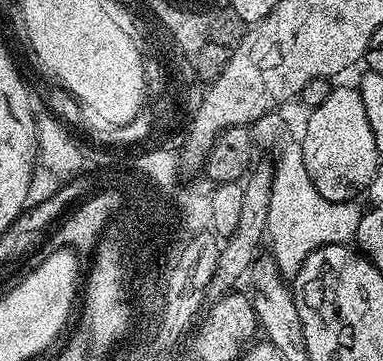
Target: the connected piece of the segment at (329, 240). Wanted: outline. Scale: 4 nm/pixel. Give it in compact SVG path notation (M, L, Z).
M292 143L280 153L272 165L272 190L270 191L270 215L268 216L267 244L272 244L270 256L278 263L278 271L286 279L294 278L308 255L318 247L348 245L355 242L358 223L365 210L356 206L355 200L331 201L322 199L310 183L306 163L302 159L299 144Z

